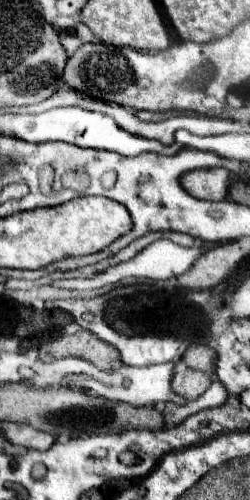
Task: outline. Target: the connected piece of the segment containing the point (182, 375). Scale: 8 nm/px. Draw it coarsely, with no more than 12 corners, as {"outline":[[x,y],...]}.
{"outline":[[176,362],[172,390],[194,400],[212,382],[210,374]]}

